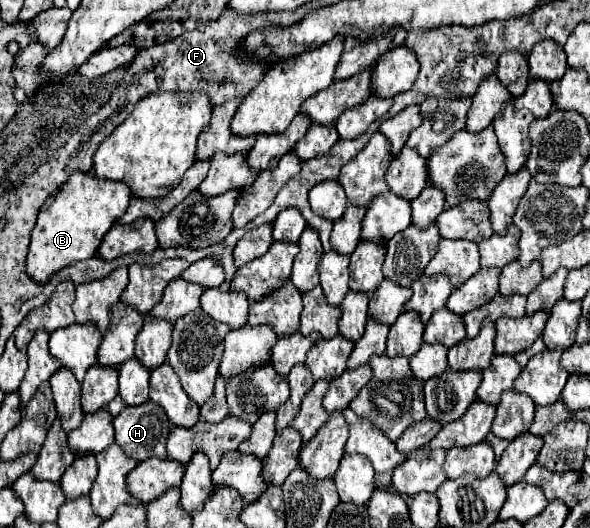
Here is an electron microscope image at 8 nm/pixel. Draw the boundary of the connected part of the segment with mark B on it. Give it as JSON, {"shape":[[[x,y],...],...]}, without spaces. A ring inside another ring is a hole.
{"shape":[[[75,173],[67,179],[67,183],[63,183],[63,187],[51,195],[39,209],[37,215],[37,223],[31,231],[31,245],[29,245],[29,255],[27,255],[27,275],[39,283],[45,285],[59,269],[73,265],[75,261],[85,261],[89,257],[93,257],[97,253],[97,247],[101,245],[103,235],[111,229],[111,225],[125,213],[127,205],[129,205],[131,193],[127,189],[127,185],[119,183],[119,181],[109,181],[109,179],[99,179],[91,173]]]}

